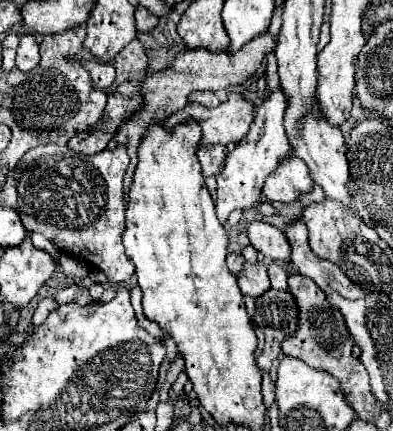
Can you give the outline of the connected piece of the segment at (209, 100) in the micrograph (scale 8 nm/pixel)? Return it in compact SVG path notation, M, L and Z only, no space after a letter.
M204 90L202 94L190 94L190 102L200 102L202 106L208 106L208 108L220 104L220 100L216 98L216 94L210 92L210 90Z

